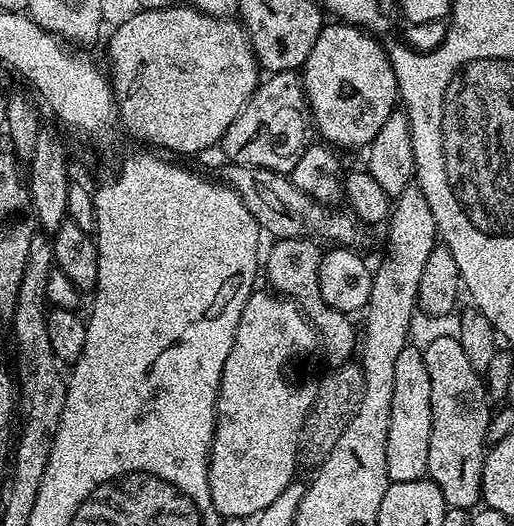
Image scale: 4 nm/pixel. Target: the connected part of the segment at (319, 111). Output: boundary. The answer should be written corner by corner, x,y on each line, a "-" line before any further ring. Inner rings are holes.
339,21
329,22
318,33
318,41
314,41
314,49
310,49
310,57
306,57
302,68
304,96
308,99
308,110
311,122
325,144
333,148
361,147
367,148
378,137
378,129
386,122
386,117
397,106
398,92
396,74
392,68
389,52
384,52
381,40
362,27
353,27
351,23

